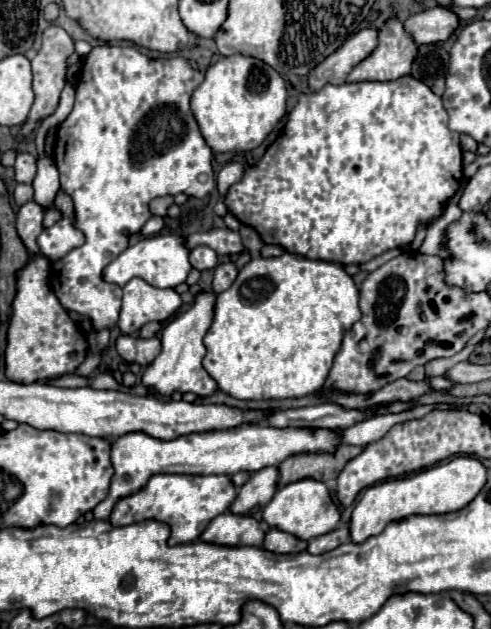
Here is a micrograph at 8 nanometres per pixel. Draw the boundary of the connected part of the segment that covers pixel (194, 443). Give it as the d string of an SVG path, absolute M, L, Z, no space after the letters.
M240 425L232 429L190 433L172 441L154 439L142 431L126 433L110 439L110 463L114 469L108 495L92 511L96 519L108 519L114 505L140 491L156 473L186 473L186 475L234 475L238 471L258 471L302 451L334 451L340 439L330 429L274 429L268 425Z

